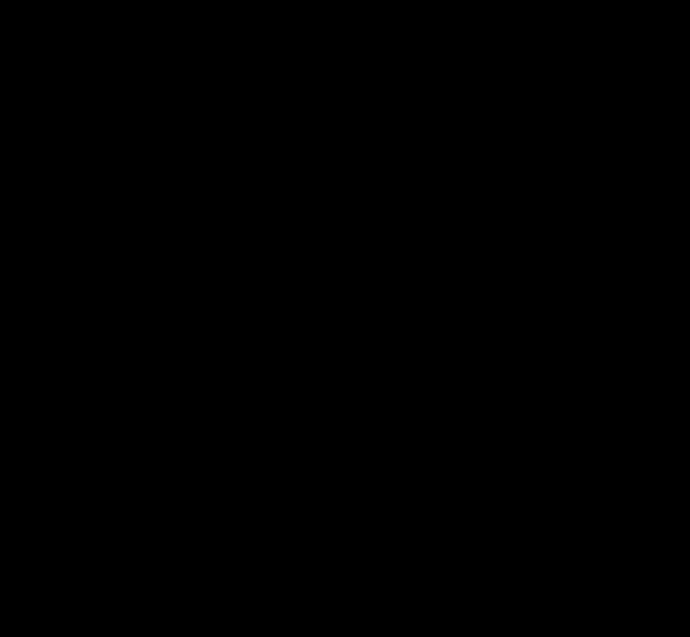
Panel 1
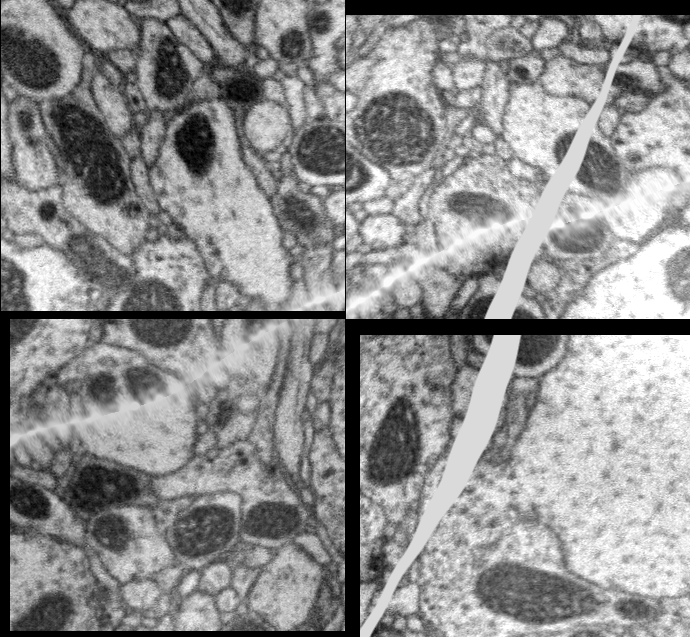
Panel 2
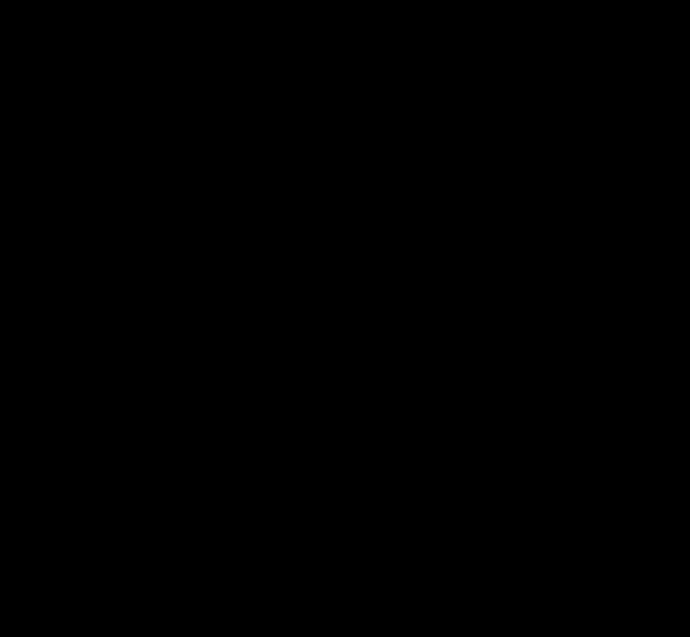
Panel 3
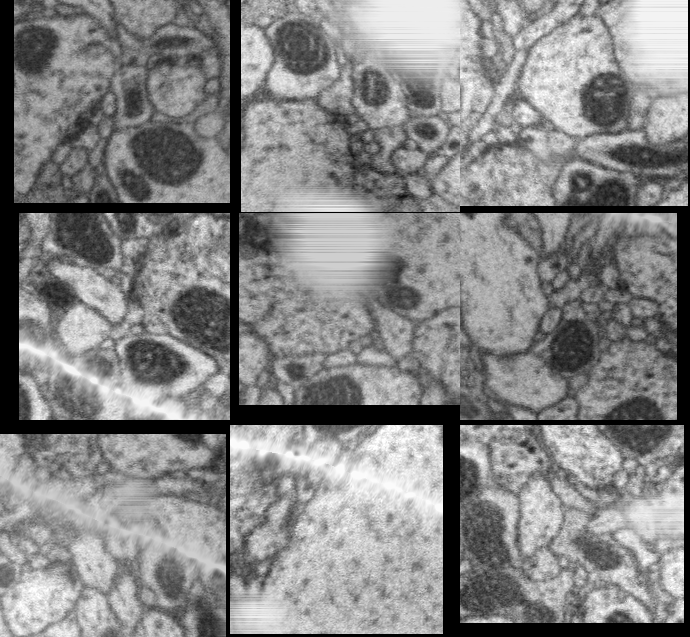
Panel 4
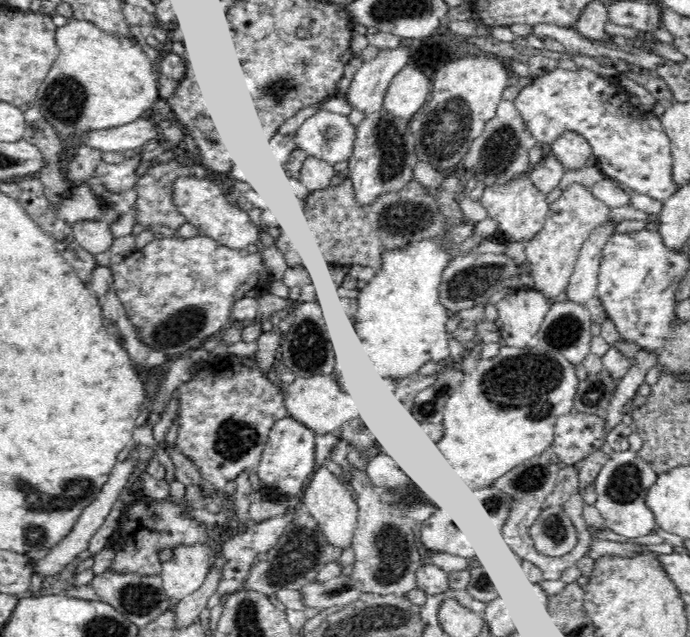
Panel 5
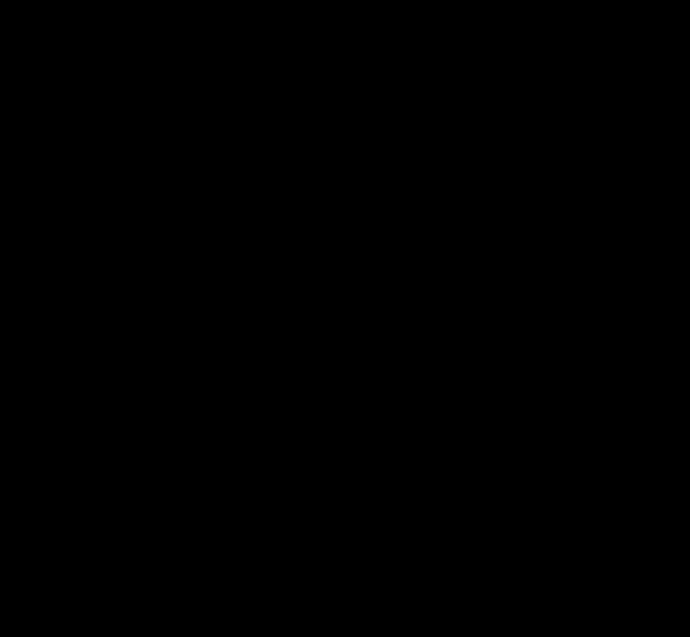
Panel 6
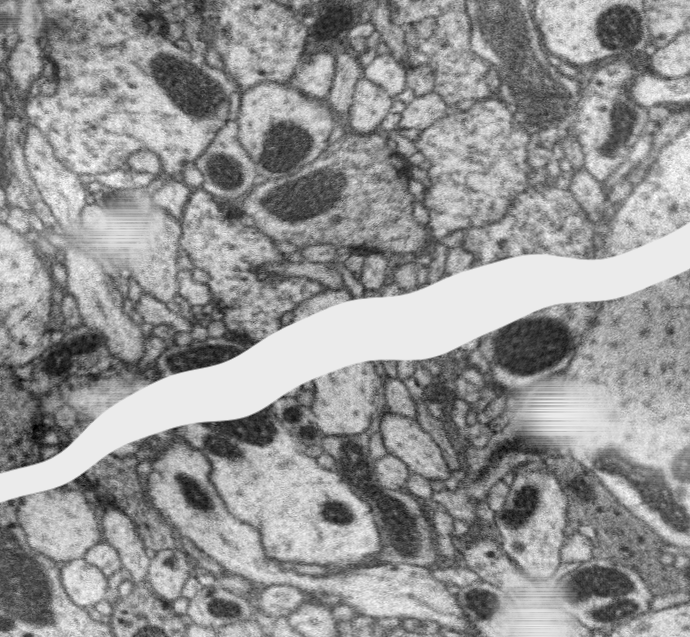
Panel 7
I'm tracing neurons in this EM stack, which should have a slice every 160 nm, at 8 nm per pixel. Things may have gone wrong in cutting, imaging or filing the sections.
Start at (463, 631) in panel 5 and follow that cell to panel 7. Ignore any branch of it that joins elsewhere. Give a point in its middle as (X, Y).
(238, 636)

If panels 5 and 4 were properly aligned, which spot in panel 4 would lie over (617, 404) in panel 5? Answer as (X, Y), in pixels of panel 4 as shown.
(84, 183)

